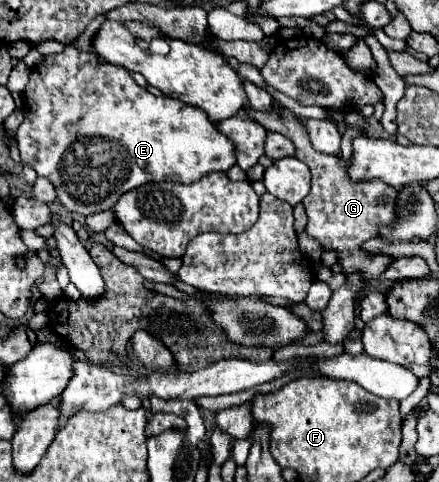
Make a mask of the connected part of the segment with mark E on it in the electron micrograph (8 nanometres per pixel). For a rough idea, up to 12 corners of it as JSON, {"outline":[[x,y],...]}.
{"outline":[[74,44],[30,72],[20,160],[70,212],[236,164],[206,112]]}

